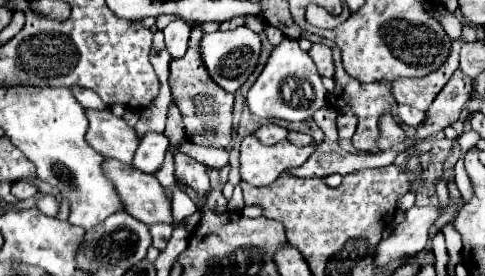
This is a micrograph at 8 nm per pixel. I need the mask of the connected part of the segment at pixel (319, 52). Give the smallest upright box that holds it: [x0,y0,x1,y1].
[310,44,334,76]

